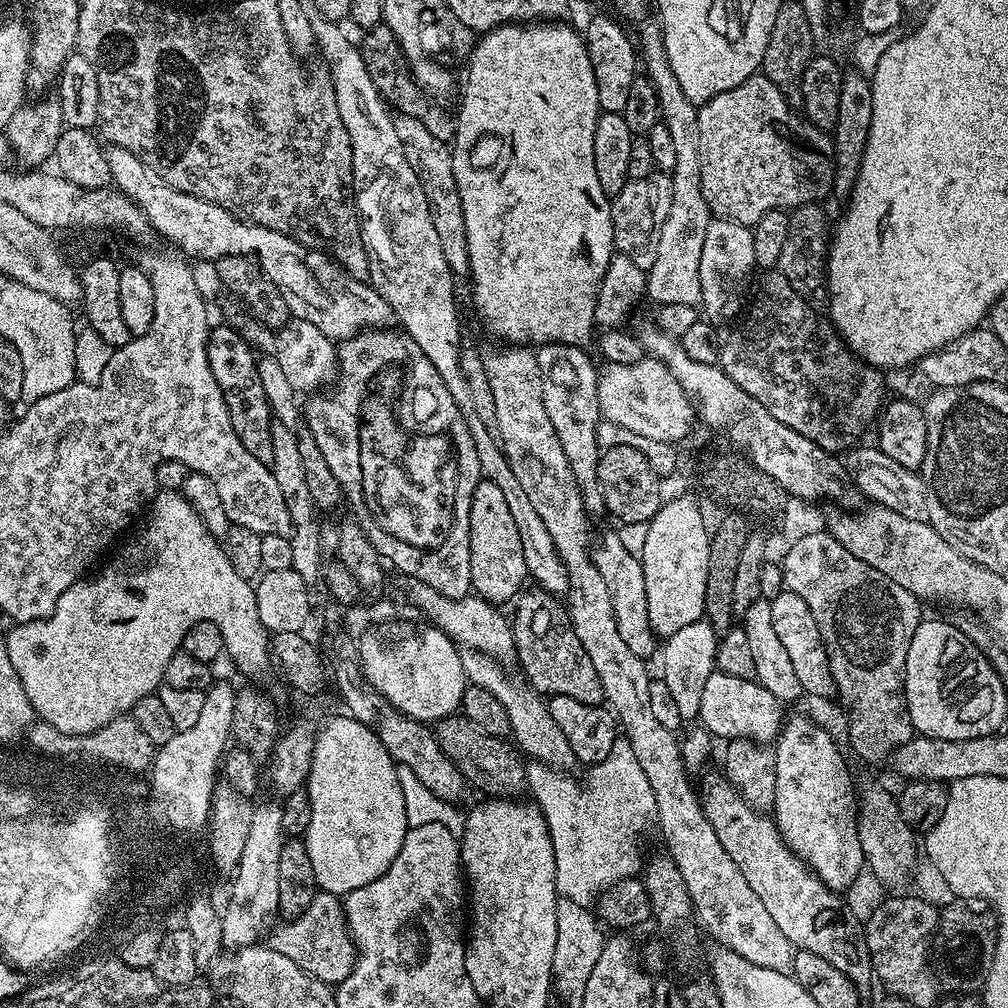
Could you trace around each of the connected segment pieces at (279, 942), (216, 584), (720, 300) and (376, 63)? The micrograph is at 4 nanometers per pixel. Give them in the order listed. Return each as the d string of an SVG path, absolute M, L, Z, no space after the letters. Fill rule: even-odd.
M317 891L316 896L302 914L280 923L282 924L276 929L273 927L267 933L267 947L278 950L278 954L286 954L290 962L302 966L302 970L306 970L311 976L329 986L342 983L351 974L354 945L344 918L341 897L329 892Z
M157 491L150 501L150 511L147 513L148 521L144 524L144 529L140 532L137 540L132 540L112 561L108 564L108 569L101 576L96 576L93 580L81 578L76 581L62 598L58 598L58 606L46 618L16 624L6 633L8 642L8 653L10 663L14 670L18 670L18 678L22 678L22 687L26 689L26 698L30 698L30 706L36 711L37 717L41 721L54 726L60 732L68 736L88 736L92 732L97 732L99 728L106 727L110 722L114 722L120 716L127 716L132 708L142 698L153 695L164 684L166 666L174 654L181 651L186 630L194 626L194 622L199 620L217 620L222 630L224 639L224 651L227 659L236 660L236 664L248 676L260 676L270 664L270 633L262 624L262 618L258 618L258 602L256 601L256 589L249 581L244 580L234 571L234 566L230 566L230 558L226 558L223 543L212 536L210 530L203 525L202 518L199 517L187 498L180 492Z
M713 218L706 226L706 242L702 242L702 262L698 266L698 282L700 283L699 307L702 309L703 319L709 324L731 325L742 311L746 289L757 267L752 231L749 225L719 218Z
M381 22L373 28L367 29L361 36L364 37L359 37L358 47L362 54L362 62L366 62L366 70L370 70L370 79L374 81L374 86L385 101L397 113L418 118L422 122L422 126L426 126L426 130L430 130L430 134L434 134L434 138L445 142L455 140L455 115L451 111L448 113L444 109L443 103L433 100L428 93L416 85L412 69L409 68L408 62L404 58L404 52L400 49L398 38L394 38L394 30L390 30L388 24Z

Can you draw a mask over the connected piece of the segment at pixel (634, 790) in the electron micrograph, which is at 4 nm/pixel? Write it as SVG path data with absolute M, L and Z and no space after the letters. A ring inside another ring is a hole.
M617 738L617 740L614 742L614 750L610 750L610 754L602 762L598 762L597 764L591 765L591 767L589 767L585 772L588 773L585 774L584 781L579 784L579 782L576 781L574 777L568 776L572 774L565 774L563 771L548 767L547 764L532 762L529 763L526 768L526 788L529 793L532 791L533 794L536 795L533 796L534 802L539 805L540 809L542 810L542 814L546 818L546 826L550 830L550 846L554 846L554 882L556 883L557 897L569 900L570 902L578 902L579 904L583 904L585 906L592 906L595 905L597 901L599 901L605 888L608 888L609 886L611 886L611 884L616 884L619 880L627 880L629 878L635 877L637 873L641 871L642 855L640 856L640 843L643 842L644 835L646 835L647 832L651 830L651 828L653 831L654 825L656 824L656 803L654 802L654 790L650 790L650 778L646 778L646 774L642 774L642 766L638 766L638 758L634 758L634 750L632 749L632 744L629 742L629 740Z

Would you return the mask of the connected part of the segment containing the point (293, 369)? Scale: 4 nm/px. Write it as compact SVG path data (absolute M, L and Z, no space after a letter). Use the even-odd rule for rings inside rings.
M292 318L276 331L259 322L252 322L249 325L249 328L246 328L248 342L259 349L263 355L272 356L274 362L278 362L278 366L282 366L282 371L286 373L290 386L294 386L297 394L315 393L335 381L338 375L337 345L326 334L322 334L322 330L318 330L318 326L314 326L314 322Z

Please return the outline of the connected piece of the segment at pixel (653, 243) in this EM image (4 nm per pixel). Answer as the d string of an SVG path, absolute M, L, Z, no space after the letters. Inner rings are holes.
M659 170L651 172L646 178L628 180L620 193L611 197L615 251L630 258L630 262L639 268L646 270L654 266L654 257L658 255L658 237L662 235L662 222L666 222L666 214L670 214L670 198L674 198L671 175Z

